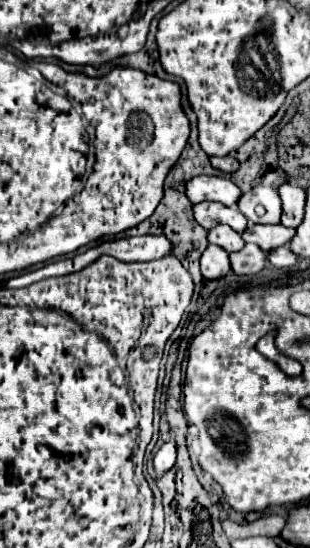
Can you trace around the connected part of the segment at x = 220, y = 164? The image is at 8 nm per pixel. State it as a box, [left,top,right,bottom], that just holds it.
[210,155,238,173]

